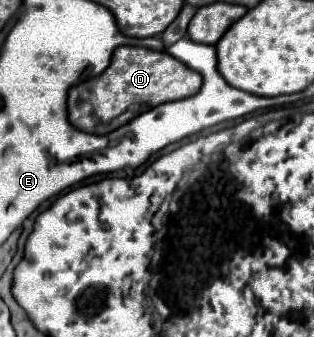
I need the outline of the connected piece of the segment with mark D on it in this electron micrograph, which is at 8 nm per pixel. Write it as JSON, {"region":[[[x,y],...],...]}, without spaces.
{"region":[[[124,45],[114,51],[112,63],[104,73],[68,91],[68,119],[78,131],[106,135],[160,103],[178,101],[198,93],[200,85],[200,73],[192,71],[166,51]]]}

